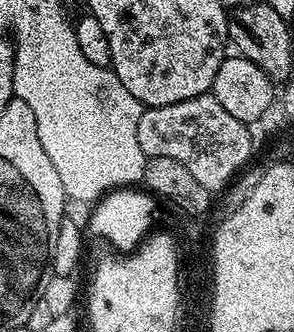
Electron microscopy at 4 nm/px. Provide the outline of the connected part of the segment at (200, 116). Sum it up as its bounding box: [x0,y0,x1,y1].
[139,94,255,193]

